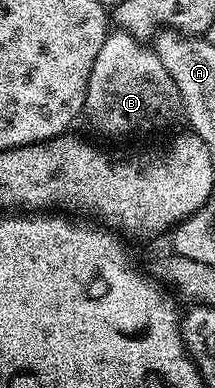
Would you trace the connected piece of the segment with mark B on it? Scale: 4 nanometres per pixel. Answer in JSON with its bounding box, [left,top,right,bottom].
[83,29,182,138]

